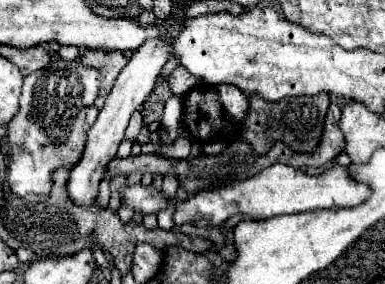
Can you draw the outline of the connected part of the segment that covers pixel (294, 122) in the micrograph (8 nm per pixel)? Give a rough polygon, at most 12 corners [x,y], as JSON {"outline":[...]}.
{"outline":[[328,94],[250,98],[242,138],[258,154],[276,140],[312,152]]}

